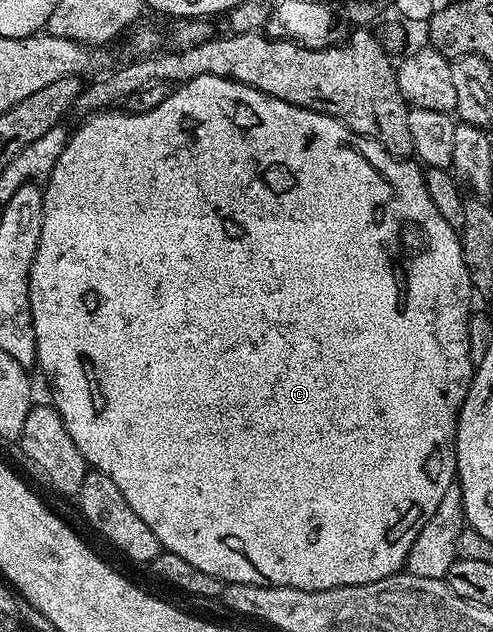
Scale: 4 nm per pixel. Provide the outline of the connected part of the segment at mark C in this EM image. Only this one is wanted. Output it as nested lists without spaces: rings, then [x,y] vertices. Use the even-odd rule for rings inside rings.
[[[209,74],[198,76],[177,85],[171,96],[162,100],[158,108],[150,108],[150,112],[119,114],[118,111],[119,109],[112,108],[107,112],[85,117],[81,121],[84,123],[76,131],[73,129],[69,133],[68,142],[58,156],[58,164],[54,164],[43,187],[46,201],[42,212],[42,232],[38,236],[38,248],[34,252],[28,277],[28,303],[36,341],[36,366],[52,385],[51,401],[66,424],[66,432],[70,432],[70,440],[74,440],[78,452],[82,452],[91,469],[110,476],[110,480],[118,484],[118,492],[126,496],[126,504],[130,504],[130,508],[134,508],[134,512],[142,516],[146,528],[150,528],[150,532],[158,536],[161,547],[167,553],[182,556],[182,560],[219,578],[221,583],[249,582],[259,586],[329,590],[354,584],[370,584],[374,580],[401,573],[410,552],[410,544],[414,544],[418,532],[422,532],[426,520],[434,516],[438,504],[442,504],[442,496],[446,496],[446,492],[454,484],[456,421],[474,373],[468,339],[468,319],[474,310],[470,272],[463,259],[458,231],[446,224],[438,208],[434,208],[430,192],[426,192],[424,170],[415,161],[395,158],[374,140],[355,134],[346,124],[328,114],[283,102],[252,86],[237,82],[234,78],[219,78]]]

